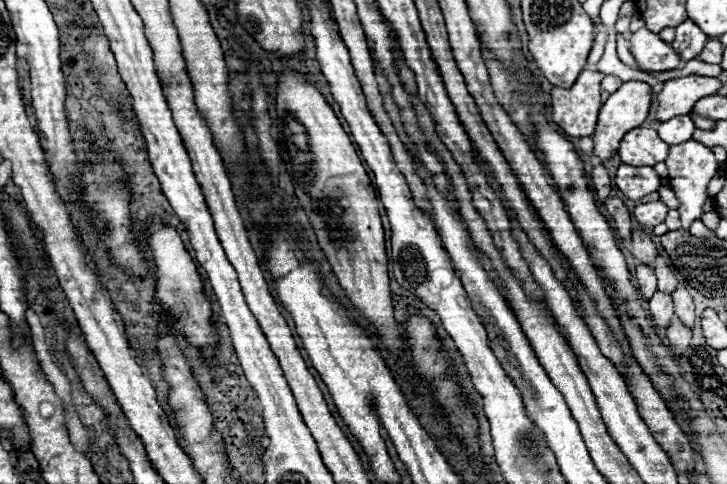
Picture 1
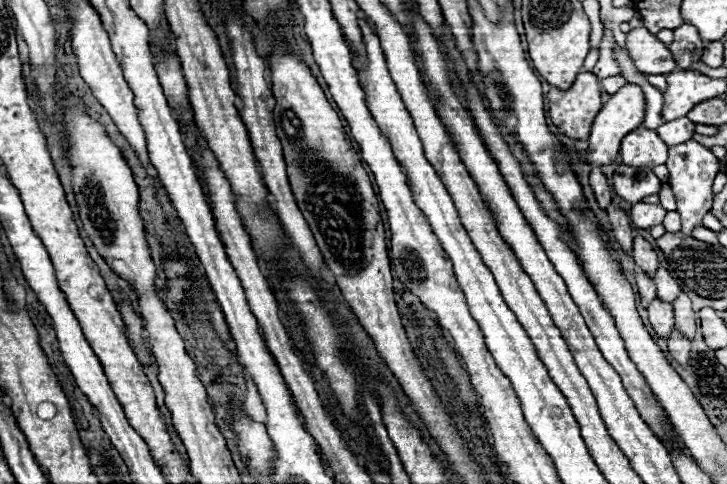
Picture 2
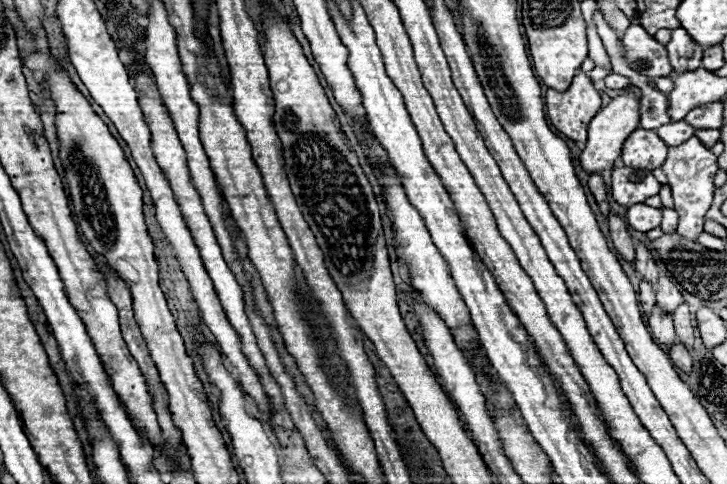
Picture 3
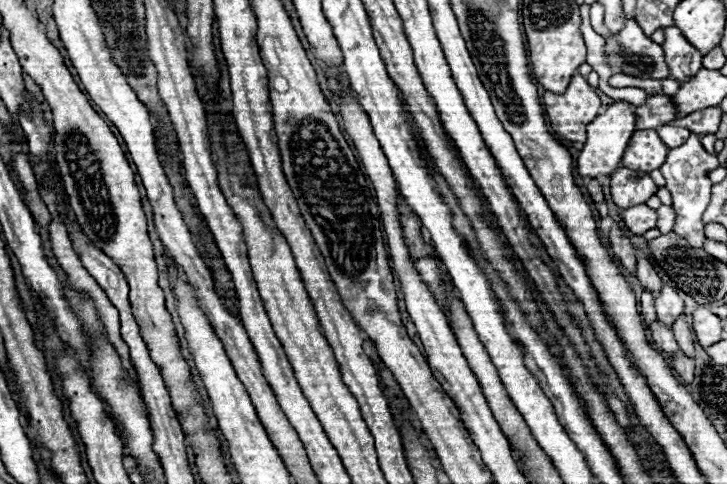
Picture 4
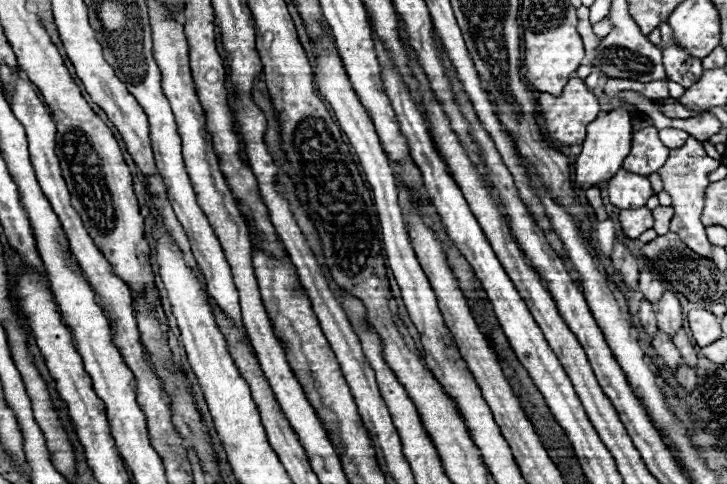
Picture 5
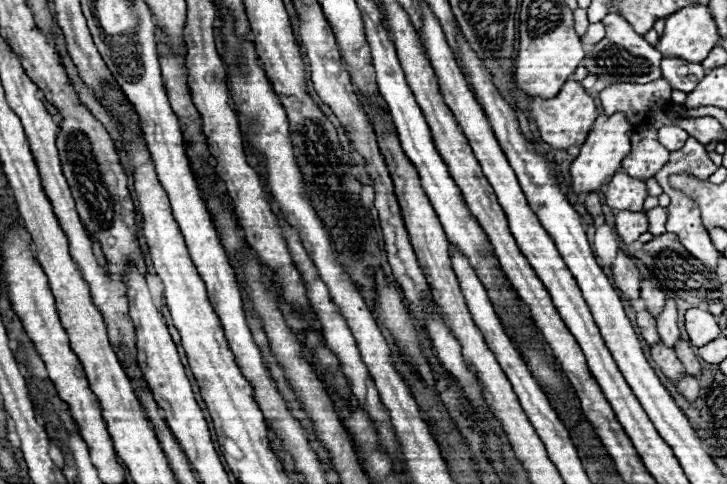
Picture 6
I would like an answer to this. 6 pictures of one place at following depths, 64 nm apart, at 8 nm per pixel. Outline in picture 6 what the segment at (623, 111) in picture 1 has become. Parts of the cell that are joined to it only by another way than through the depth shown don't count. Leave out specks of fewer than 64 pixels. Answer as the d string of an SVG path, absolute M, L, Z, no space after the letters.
M614 114L606 118L602 124L594 126L580 148L578 158L570 166L570 176L572 176L572 192L574 194L588 194L588 192L600 192L604 186L612 180L616 170L620 168L622 158L630 152L630 124L626 122L624 114Z

